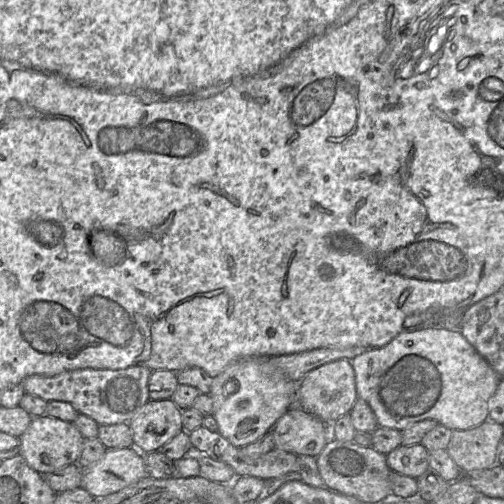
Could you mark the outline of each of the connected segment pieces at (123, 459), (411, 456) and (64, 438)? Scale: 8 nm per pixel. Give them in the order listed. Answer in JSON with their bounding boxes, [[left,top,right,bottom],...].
[[81,446,148,498],[386,443,429,479],[20,414,85,474]]

